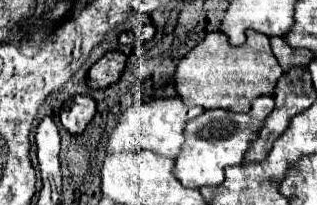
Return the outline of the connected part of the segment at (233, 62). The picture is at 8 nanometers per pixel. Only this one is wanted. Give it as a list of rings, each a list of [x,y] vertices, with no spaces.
[[[222,31],[208,33],[202,43],[198,43],[176,69],[176,91],[184,101],[200,105],[204,109],[230,109],[230,111],[250,111],[252,101],[260,95],[274,95],[276,81],[282,75],[282,67],[270,49],[270,39],[256,31],[246,31],[246,43],[234,47],[228,43]]]

